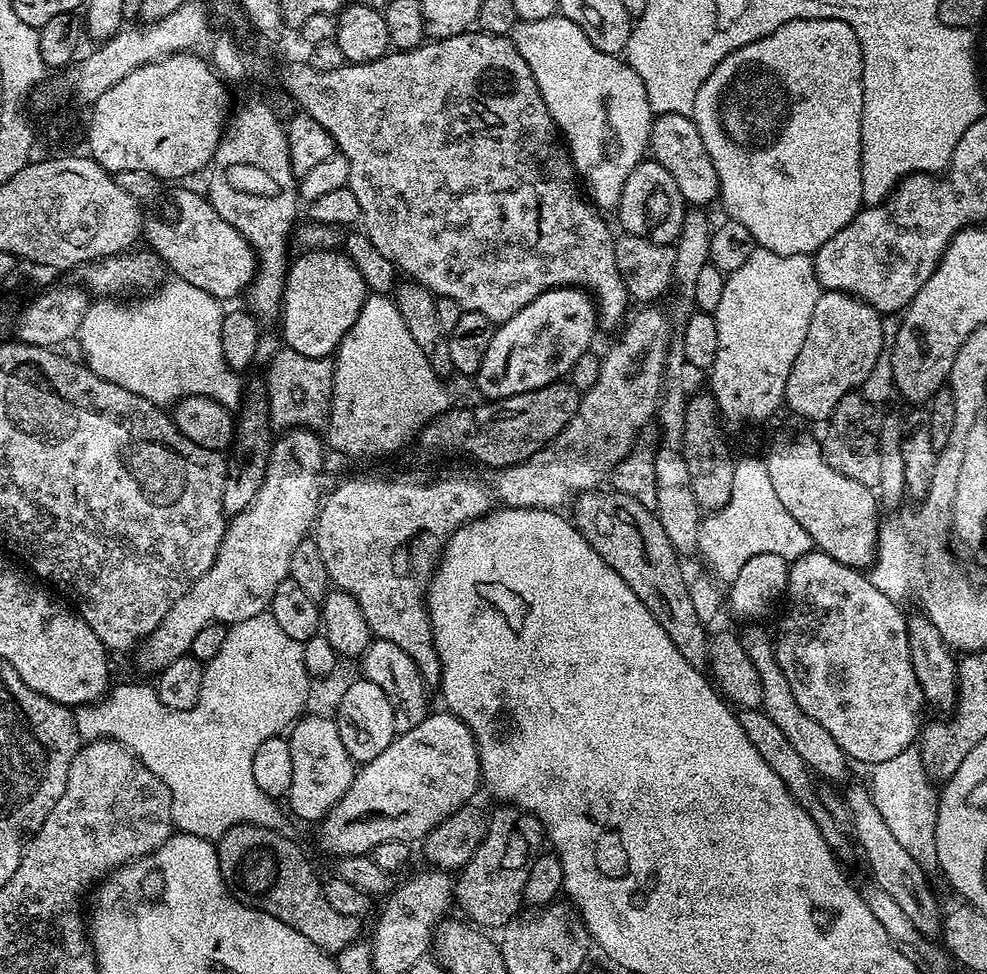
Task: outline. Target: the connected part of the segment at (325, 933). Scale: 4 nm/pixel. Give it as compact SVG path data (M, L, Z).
M239 824L226 830L226 834L220 837L216 844L222 878L228 883L233 896L243 900L252 908L258 908L261 912L270 914L270 918L278 918L278 922L290 926L290 930L298 930L298 934L302 934L302 938L310 938L310 942L314 942L318 950L329 954L346 950L346 946L361 939L361 917L342 914L334 910L330 902L326 902L322 880L312 876L312 864L308 861L307 854L294 841L292 836L283 836L281 832L253 824Z

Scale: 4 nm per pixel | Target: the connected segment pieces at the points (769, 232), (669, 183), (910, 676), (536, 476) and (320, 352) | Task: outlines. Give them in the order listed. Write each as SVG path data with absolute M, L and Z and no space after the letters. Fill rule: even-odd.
M795 20L794 22L786 22L782 26L778 26L778 30L771 32L766 38L758 38L758 42L750 42L746 46L742 46L738 50L734 50L730 54L726 54L726 58L722 58L722 62L718 62L718 66L714 66L714 70L710 70L710 78L706 78L702 82L702 86L698 86L698 98L694 98L694 110L692 111L692 121L698 126L698 134L702 134L702 146L706 146L706 154L710 154L710 162L714 162L714 170L718 174L718 182L720 183L719 203L724 203L724 208L729 217L738 222L742 222L742 226L746 226L746 230L750 230L750 234L754 234L757 245L766 250L770 250L774 254L802 254L807 256L814 254L822 246L822 242L830 242L830 238L834 238L834 234L838 234L838 230L842 230L848 225L852 219L859 214L864 199L862 198L862 74L864 73L864 63L862 62L862 50L858 38L854 34L854 30L846 22L841 20Z
M645 158L626 178L626 186L622 186L622 198L616 205L615 215L620 215L620 224L625 233L638 238L646 238L650 242L672 244L680 237L686 201L678 190L678 182L670 178L670 173L657 160Z
M813 550L802 554L802 558L791 561L788 566L788 587L786 589L786 601L788 605L784 608L784 617L780 625L774 631L774 643L776 646L776 661L782 666L782 674L786 674L786 682L790 682L790 690L794 699L834 742L844 751L849 761L857 760L860 764L875 766L882 762L890 762L890 758L898 758L898 754L909 751L917 743L918 733L922 728L920 720L920 707L925 707L926 701L922 690L918 686L918 678L914 678L914 666L910 662L910 646L908 645L908 622L905 613L900 613L901 605L882 594L874 582L861 569L851 568L834 558L830 558L825 552Z
M640 306L640 307L637 307L637 309L638 309L637 312L636 312L636 309L635 309L635 311L633 311L631 313L631 315L629 315L627 317L626 323L623 325L622 331L619 333L619 335L621 334L621 336L618 337L617 340L614 341L613 344L609 346L608 353L606 353L606 354L603 353L602 363L601 363L601 366L600 366L600 373L598 374L598 382L594 382L594 386L591 388L591 390L589 392L583 393L583 395L581 395L580 405L578 406L578 410L574 414L574 418L571 420L570 423L568 423L567 426L565 426L556 435L556 437L554 437L552 439L552 443L548 444L542 450L538 450L533 456L531 456L530 458L526 458L520 464L509 464L508 467L499 469L499 471L497 471L495 473L495 475L493 475L493 476L496 476L496 477L493 478L493 480L492 480L493 485L491 484L491 487L494 489L494 492L495 492L494 487L496 487L497 494L500 495L502 499L504 499L504 500L501 500L501 501L503 501L503 503L505 505L507 505L507 507L510 507L510 508L547 508L549 510L564 510L564 507L565 507L565 509L567 509L569 507L569 505L571 505L573 503L573 501L576 499L576 497L578 495L580 495L580 493L590 492L590 491L599 489L601 487L601 485L603 485L603 484L600 484L600 483L602 483L603 480L607 481L609 479L610 473L613 471L613 469L615 469L616 465L619 464L620 461L623 460L625 454L627 452L629 452L629 450L631 450L633 444L635 444L635 442L636 442L637 435L639 433L645 431L645 429L647 429L649 427L649 425L651 425L653 423L653 420L654 420L654 417L655 417L655 414L656 414L656 409L660 407L660 394L665 389L665 387L664 387L664 367L666 366L666 358L668 357L668 342L669 342L669 339L670 339L670 333L668 333L668 324L670 325L669 313L667 311L665 311L665 309L664 309L664 312L663 312L662 309L656 308L656 307L660 307L660 306Z
M308 250L291 261L288 265L288 277L284 283L284 300L280 304L278 327L284 335L283 343L290 350L308 358L322 359L331 357L342 338L358 322L358 314L370 293L358 266L343 250Z

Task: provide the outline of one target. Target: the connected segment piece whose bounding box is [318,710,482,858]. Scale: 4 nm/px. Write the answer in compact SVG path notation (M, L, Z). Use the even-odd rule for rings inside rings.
M447 710L433 711L414 730L399 733L395 740L369 764L363 765L353 775L352 785L342 794L340 801L319 821L320 844L332 855L362 856L371 853L374 846L383 840L423 841L434 826L441 824L450 814L464 807L473 799L476 788L481 787L480 759L472 731Z

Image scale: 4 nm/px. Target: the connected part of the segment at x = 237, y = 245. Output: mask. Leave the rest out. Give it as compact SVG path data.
M184 186L173 187L176 189L159 201L160 216L149 215L145 219L143 239L148 239L147 247L160 257L175 279L190 282L190 286L198 286L198 290L206 290L206 294L227 302L231 296L239 292L241 295L252 283L256 274L256 251L214 210L207 195L200 193L199 196L180 187Z

